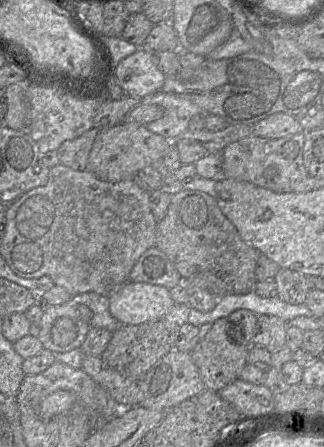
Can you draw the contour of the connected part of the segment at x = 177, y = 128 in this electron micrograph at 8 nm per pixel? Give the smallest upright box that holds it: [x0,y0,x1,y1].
[141,90,201,141]

